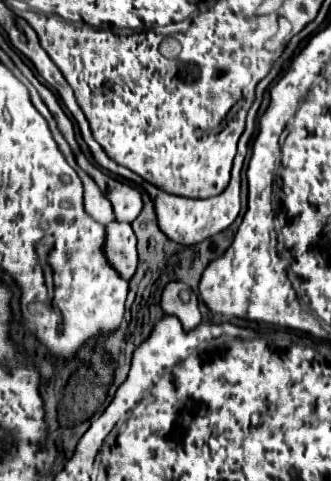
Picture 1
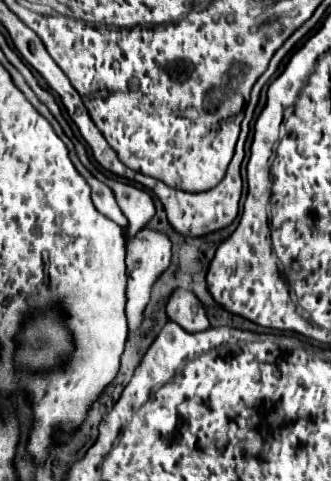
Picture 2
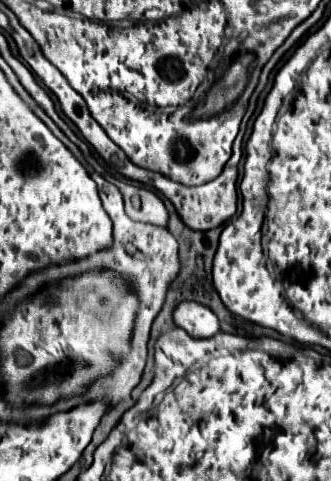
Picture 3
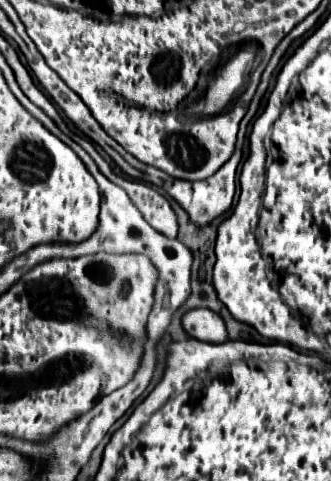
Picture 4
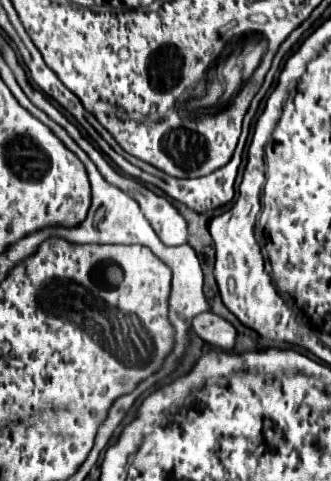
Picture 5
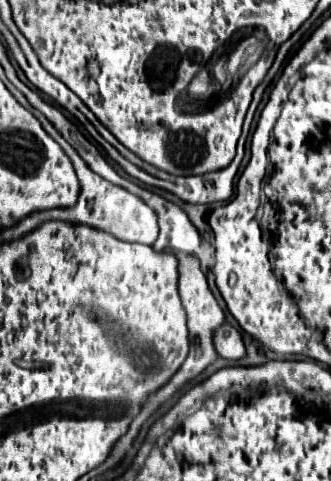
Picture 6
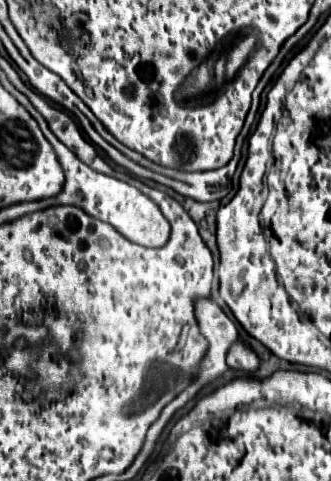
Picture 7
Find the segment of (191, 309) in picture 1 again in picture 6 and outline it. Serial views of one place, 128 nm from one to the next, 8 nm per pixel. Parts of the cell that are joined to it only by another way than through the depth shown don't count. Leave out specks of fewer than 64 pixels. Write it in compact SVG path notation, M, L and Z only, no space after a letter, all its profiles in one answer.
M224 322L222 326L218 326L214 330L212 342L214 342L216 352L226 360L240 360L246 354L246 348L244 348L240 332L236 328L232 328L228 322Z

